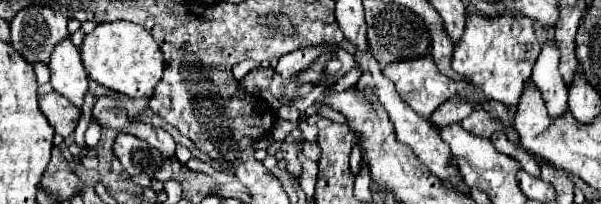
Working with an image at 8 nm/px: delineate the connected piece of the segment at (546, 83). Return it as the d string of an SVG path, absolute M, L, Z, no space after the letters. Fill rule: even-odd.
M547 39L541 47L541 53L533 65L531 81L543 93L543 101L549 109L549 115L557 117L567 109L569 87L565 85L559 69L559 51L555 39Z

